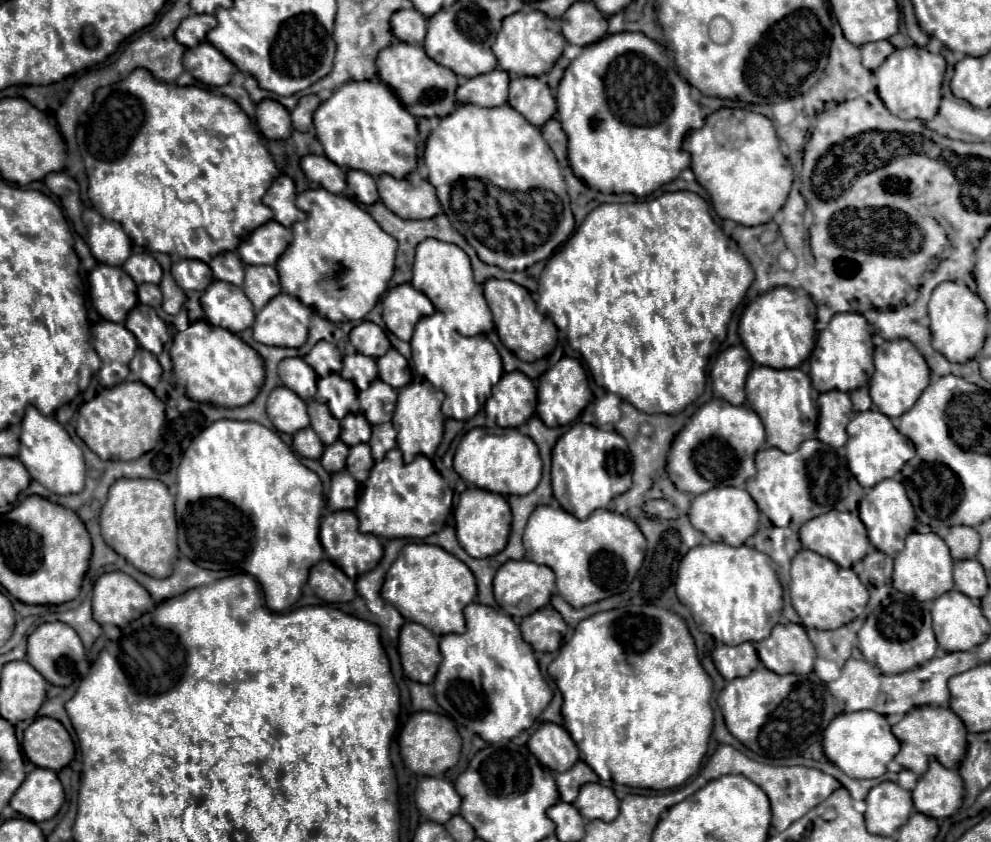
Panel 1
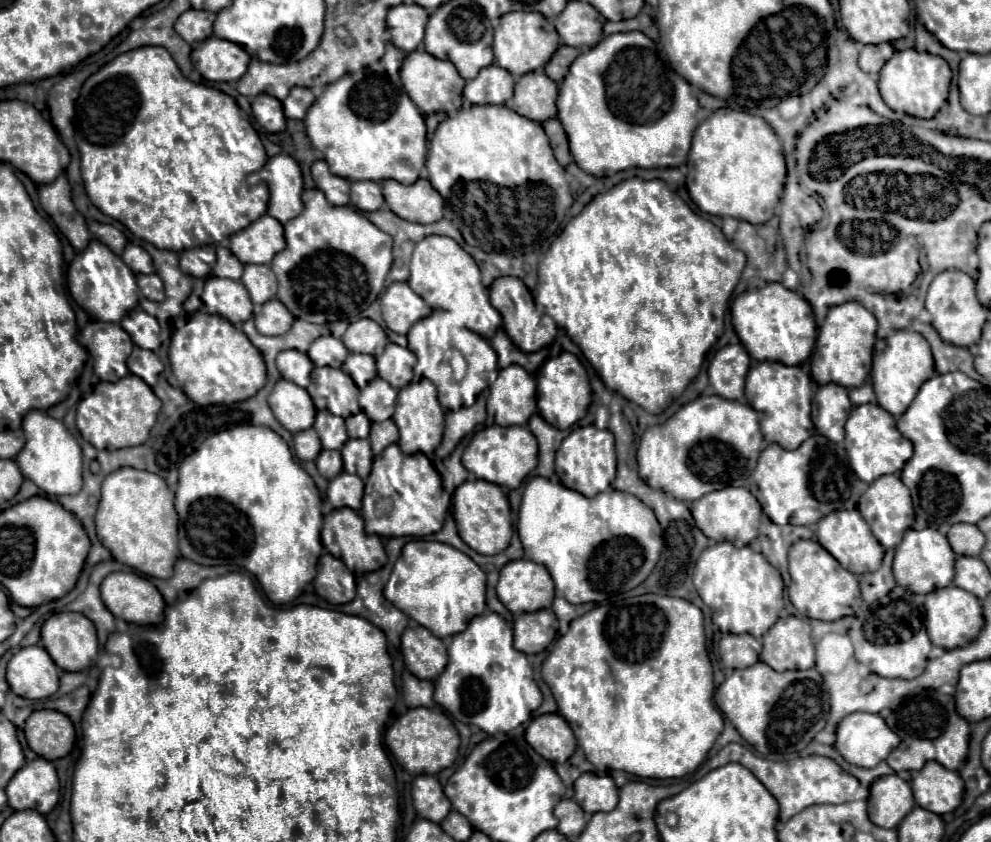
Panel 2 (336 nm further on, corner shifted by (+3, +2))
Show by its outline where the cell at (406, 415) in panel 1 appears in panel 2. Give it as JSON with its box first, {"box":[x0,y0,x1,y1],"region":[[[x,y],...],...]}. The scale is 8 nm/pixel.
{"box":[393,379,445,457],"region":[[[421,379],[417,383],[405,385],[399,391],[399,397],[397,397],[393,421],[399,427],[399,433],[401,433],[399,447],[405,455],[425,453],[427,457],[433,457],[433,451],[441,443],[441,435],[443,435],[443,429],[445,429],[445,413],[443,413],[439,401],[437,401],[435,385],[429,379]]]}

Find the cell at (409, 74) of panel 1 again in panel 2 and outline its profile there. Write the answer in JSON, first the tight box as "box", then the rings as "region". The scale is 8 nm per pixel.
{"box":[401,51,465,113],"region":[[[413,51],[405,57],[401,67],[401,83],[407,95],[413,99],[413,103],[425,113],[437,113],[437,111],[451,111],[457,107],[457,97],[463,99],[463,87],[465,79],[457,73],[453,63],[441,61],[425,51]]]}

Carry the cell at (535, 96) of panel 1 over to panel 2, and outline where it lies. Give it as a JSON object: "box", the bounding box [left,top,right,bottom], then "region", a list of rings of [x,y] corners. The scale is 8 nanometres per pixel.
{"box":[509,69,557,123],"region":[[[537,69],[515,83],[515,95],[509,107],[527,119],[543,123],[545,119],[553,119],[557,115],[555,99],[557,83],[553,83],[543,69]]]}

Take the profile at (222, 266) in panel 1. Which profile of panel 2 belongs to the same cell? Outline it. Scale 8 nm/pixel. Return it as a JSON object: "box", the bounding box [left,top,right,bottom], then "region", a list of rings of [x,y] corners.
{"box":[213,245,243,281],"region":[[[219,245],[217,247],[217,265],[213,267],[213,275],[239,281],[243,275],[243,263],[227,247]]]}

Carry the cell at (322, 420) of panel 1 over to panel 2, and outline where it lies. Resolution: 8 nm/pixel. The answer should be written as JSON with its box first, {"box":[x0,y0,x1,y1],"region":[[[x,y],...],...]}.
{"box":[313,411,347,449],"region":[[[317,411],[317,421],[313,427],[319,433],[323,449],[341,449],[347,441],[345,421],[337,415],[331,415],[329,411]]]}

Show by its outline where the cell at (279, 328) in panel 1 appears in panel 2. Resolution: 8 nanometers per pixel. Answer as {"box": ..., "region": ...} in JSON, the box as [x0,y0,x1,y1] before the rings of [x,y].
{"box":[253,299,295,335],"region":[[[271,299],[269,303],[263,303],[261,307],[257,307],[257,313],[253,315],[253,319],[261,335],[283,335],[289,331],[289,327],[295,321],[295,317],[279,299]]]}

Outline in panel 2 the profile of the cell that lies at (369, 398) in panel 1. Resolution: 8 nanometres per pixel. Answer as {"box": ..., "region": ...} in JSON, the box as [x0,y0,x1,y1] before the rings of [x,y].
{"box":[359,377,397,421],"region":[[[375,377],[361,391],[361,397],[359,397],[359,405],[371,421],[391,419],[391,415],[395,411],[395,401],[397,401],[397,389],[393,389],[381,377]]]}

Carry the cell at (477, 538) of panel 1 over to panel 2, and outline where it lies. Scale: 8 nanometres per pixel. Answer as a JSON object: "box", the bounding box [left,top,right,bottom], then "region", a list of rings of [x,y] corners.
{"box":[453,479,513,555],"region":[[[481,479],[461,483],[453,495],[453,515],[461,539],[477,553],[497,555],[503,549],[507,549],[513,535],[511,509],[503,489],[497,487],[495,483],[485,483]]]}

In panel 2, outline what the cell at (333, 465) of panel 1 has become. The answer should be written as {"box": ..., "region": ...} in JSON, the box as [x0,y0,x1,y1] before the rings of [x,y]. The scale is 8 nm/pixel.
{"box":[317,451,343,479],"region":[[[321,451],[321,455],[317,457],[317,471],[325,477],[325,479],[333,479],[343,471],[343,463],[341,463],[341,453],[339,451]]]}

